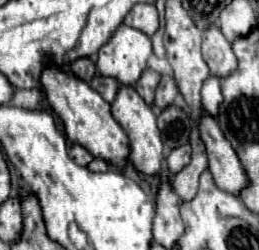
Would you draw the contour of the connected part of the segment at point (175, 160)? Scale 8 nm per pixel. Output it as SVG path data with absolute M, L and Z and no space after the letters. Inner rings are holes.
M189 143L171 149L171 153L169 153L169 157L167 157L167 163L169 163L171 173L181 171L181 169L189 163L189 157L191 157L191 147L189 147Z

